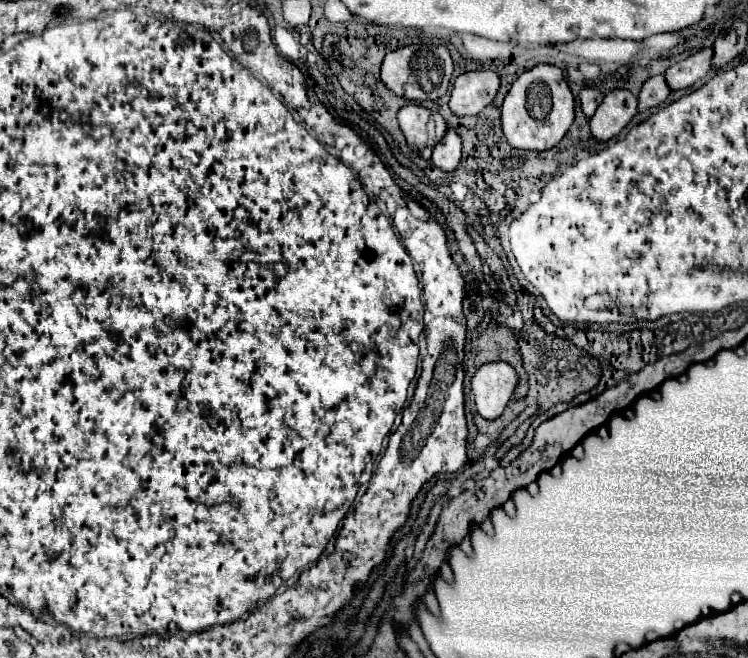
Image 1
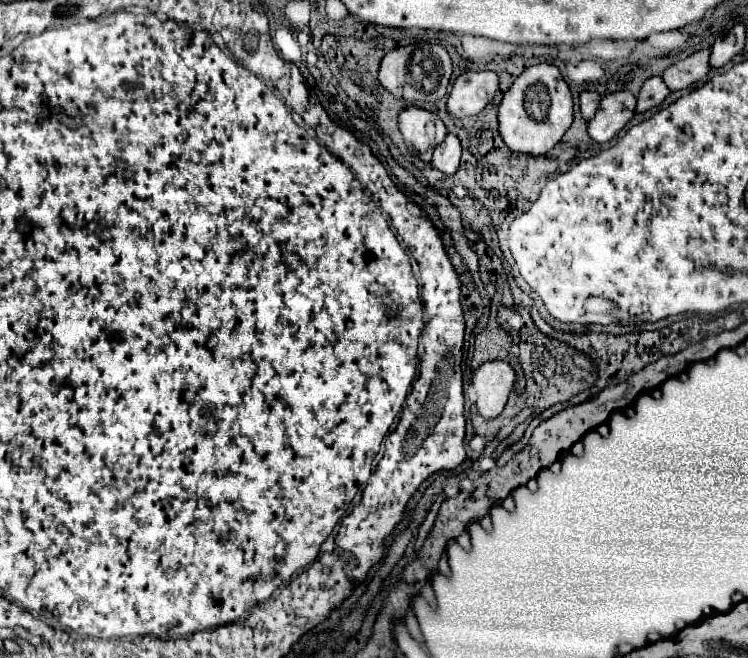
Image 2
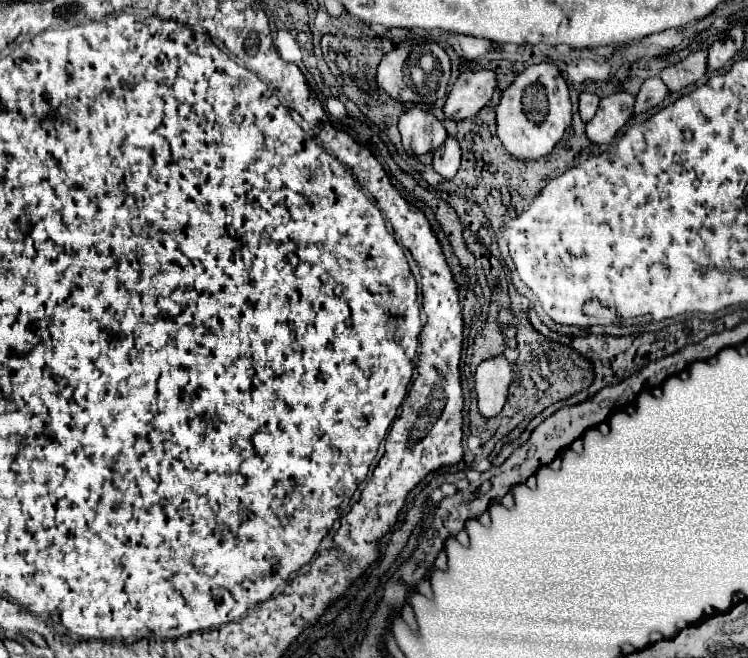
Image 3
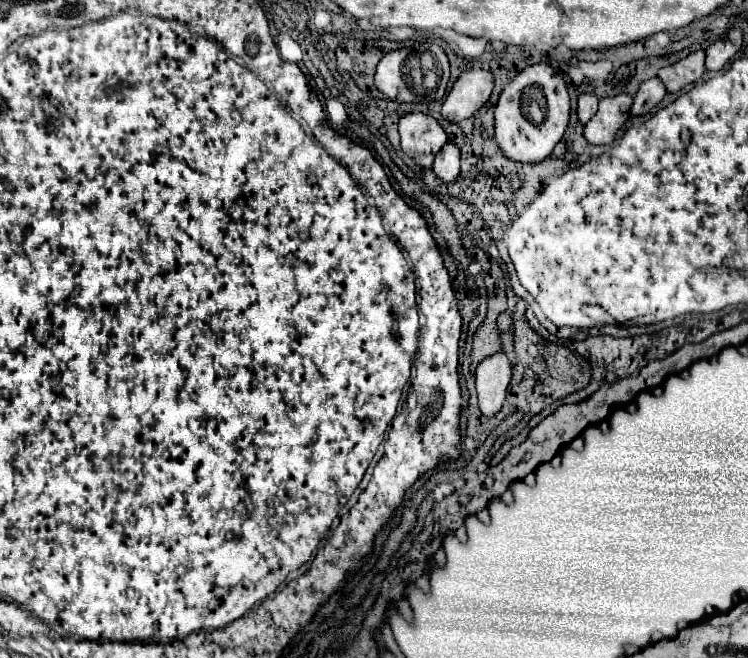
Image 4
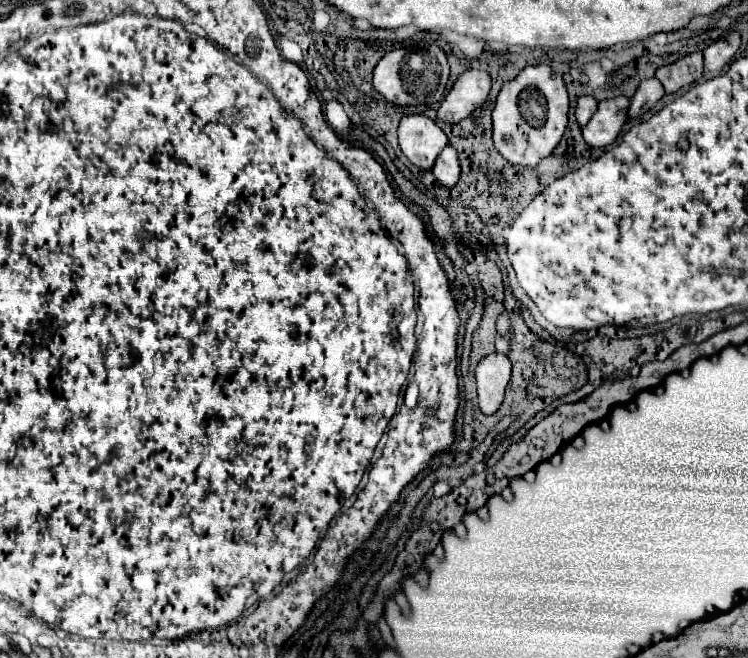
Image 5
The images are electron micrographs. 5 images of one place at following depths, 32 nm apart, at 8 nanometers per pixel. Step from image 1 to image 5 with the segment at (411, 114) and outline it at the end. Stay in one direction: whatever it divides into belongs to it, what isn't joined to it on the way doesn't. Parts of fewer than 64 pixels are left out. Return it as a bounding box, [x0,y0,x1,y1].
[398,114,448,170]

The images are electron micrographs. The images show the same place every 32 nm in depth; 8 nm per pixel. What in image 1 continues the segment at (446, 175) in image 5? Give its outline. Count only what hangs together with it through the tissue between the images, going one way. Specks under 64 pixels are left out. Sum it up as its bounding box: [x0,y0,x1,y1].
[432,130,460,172]

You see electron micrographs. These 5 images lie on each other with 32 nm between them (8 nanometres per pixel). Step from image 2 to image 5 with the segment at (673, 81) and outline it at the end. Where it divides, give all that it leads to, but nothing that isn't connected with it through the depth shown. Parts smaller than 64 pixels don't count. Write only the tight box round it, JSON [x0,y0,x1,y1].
[656,52,702,94]

